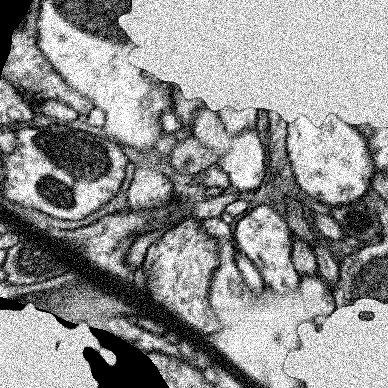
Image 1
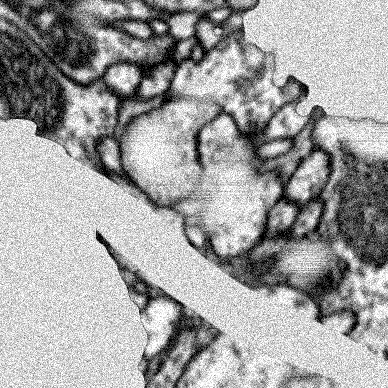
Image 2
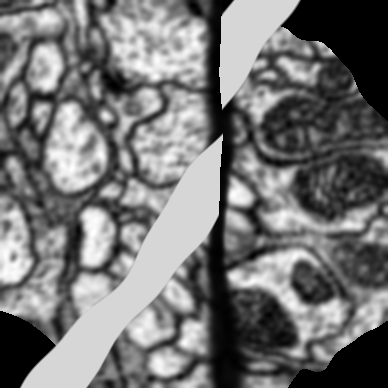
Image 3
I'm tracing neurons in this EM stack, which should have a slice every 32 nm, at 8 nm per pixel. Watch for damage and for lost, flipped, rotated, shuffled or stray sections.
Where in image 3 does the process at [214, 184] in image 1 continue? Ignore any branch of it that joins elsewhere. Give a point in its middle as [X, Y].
[133, 237]

